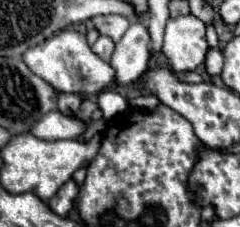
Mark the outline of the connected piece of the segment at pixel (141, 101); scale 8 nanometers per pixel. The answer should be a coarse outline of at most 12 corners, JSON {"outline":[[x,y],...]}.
{"outline":[[137,96],[131,106],[153,110],[159,106],[155,96]]}

